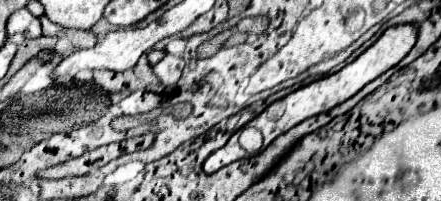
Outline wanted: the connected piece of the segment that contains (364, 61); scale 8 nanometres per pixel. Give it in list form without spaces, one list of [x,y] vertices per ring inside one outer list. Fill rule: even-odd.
[[[397,24],[397,26],[389,26],[375,44],[371,44],[361,56],[357,56],[351,64],[347,64],[345,68],[341,68],[339,72],[335,74],[329,74],[329,76],[323,76],[307,86],[301,86],[297,88],[295,92],[287,94],[285,98],[273,102],[271,106],[267,106],[259,116],[255,116],[249,126],[261,130],[263,134],[263,148],[269,146],[277,136],[281,136],[283,132],[287,132],[289,128],[297,126],[299,122],[311,118],[311,116],[317,116],[321,112],[327,112],[331,108],[335,108],[337,104],[345,102],[347,98],[351,98],[355,92],[359,92],[367,82],[375,80],[377,76],[381,76],[383,72],[387,72],[389,68],[393,68],[395,64],[399,64],[407,54],[409,50],[415,46],[417,42],[417,24]]]

